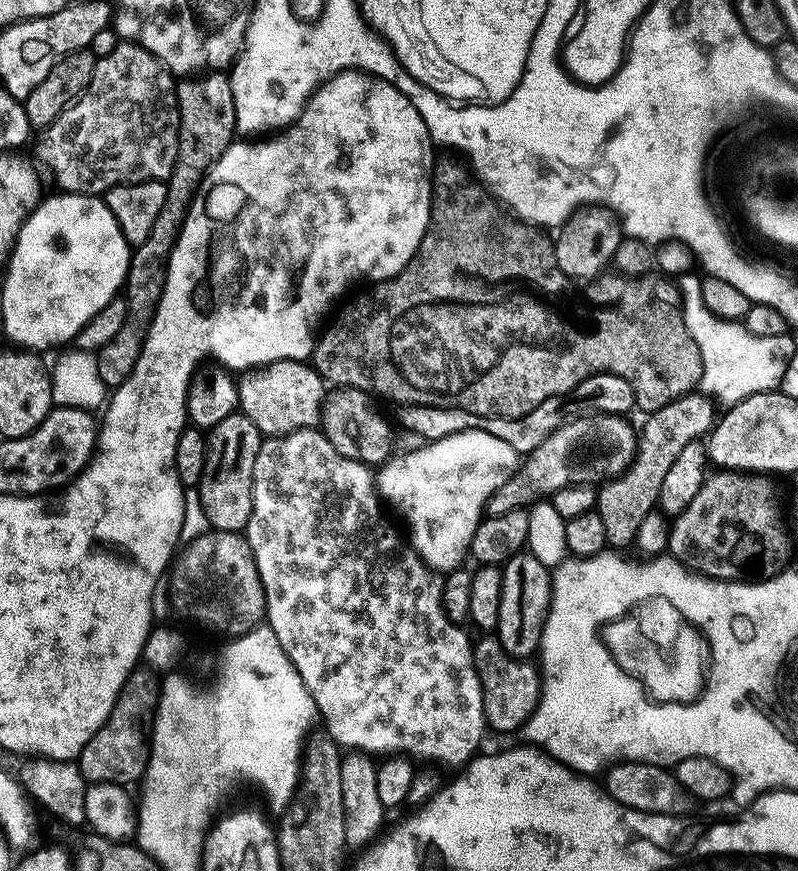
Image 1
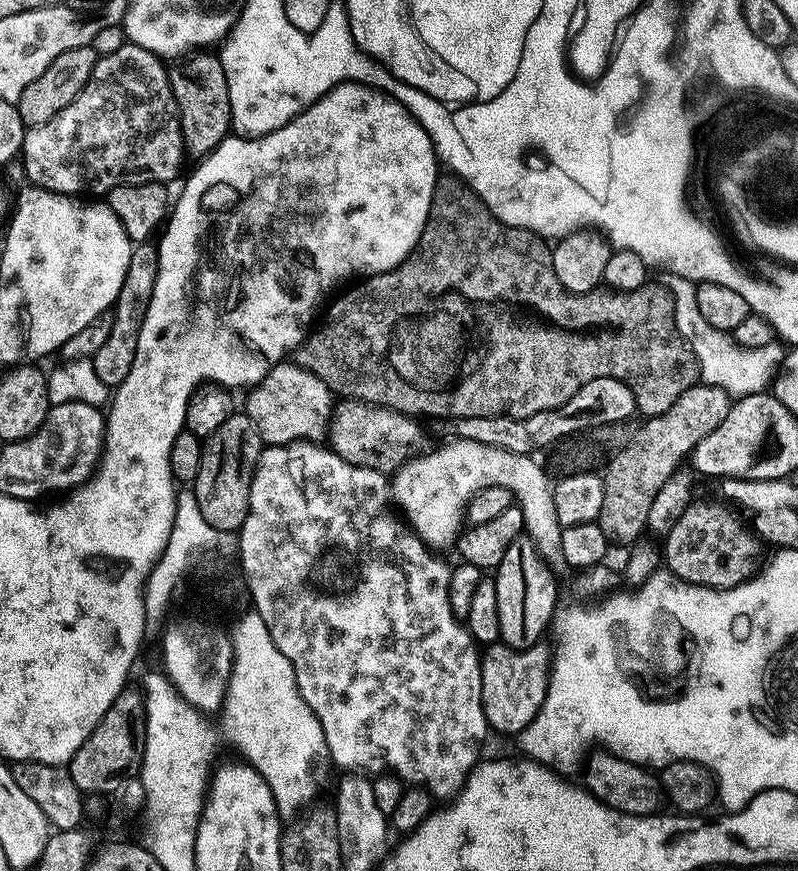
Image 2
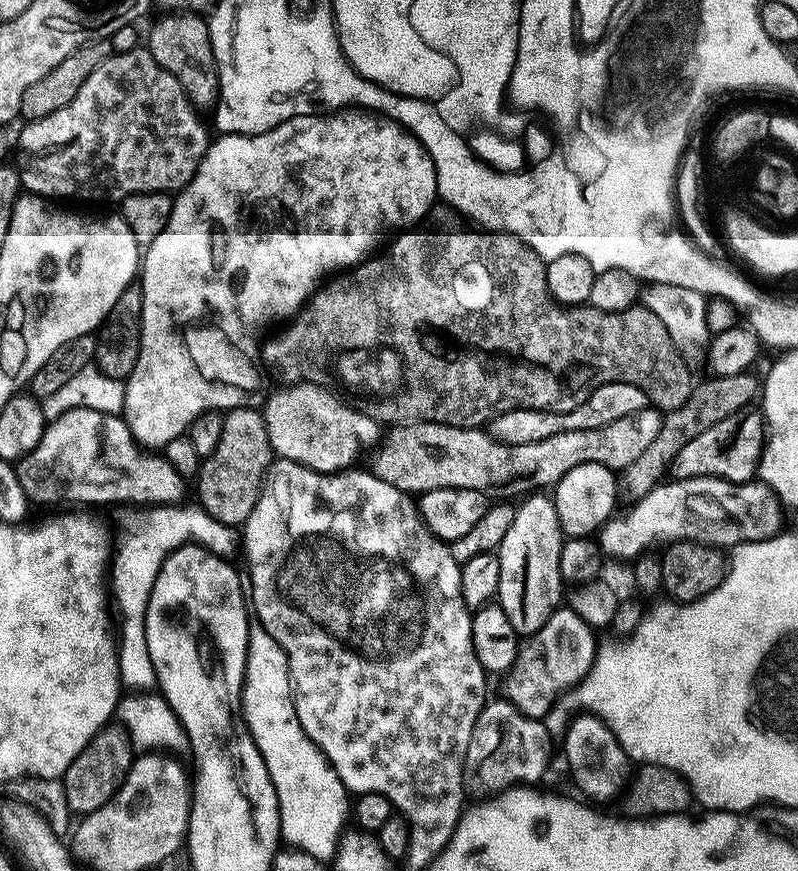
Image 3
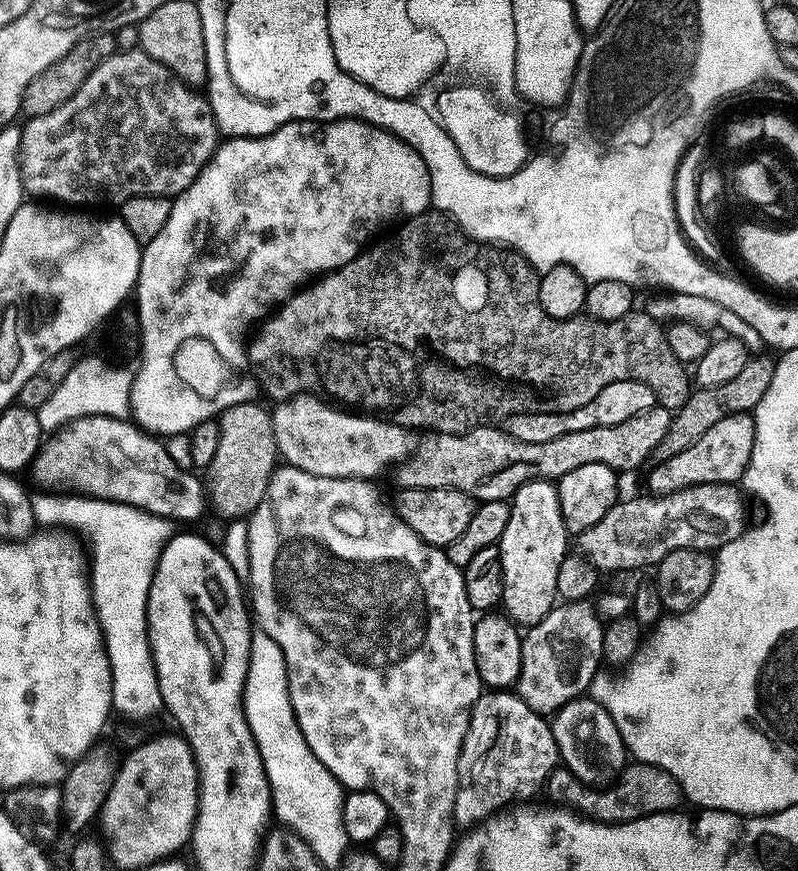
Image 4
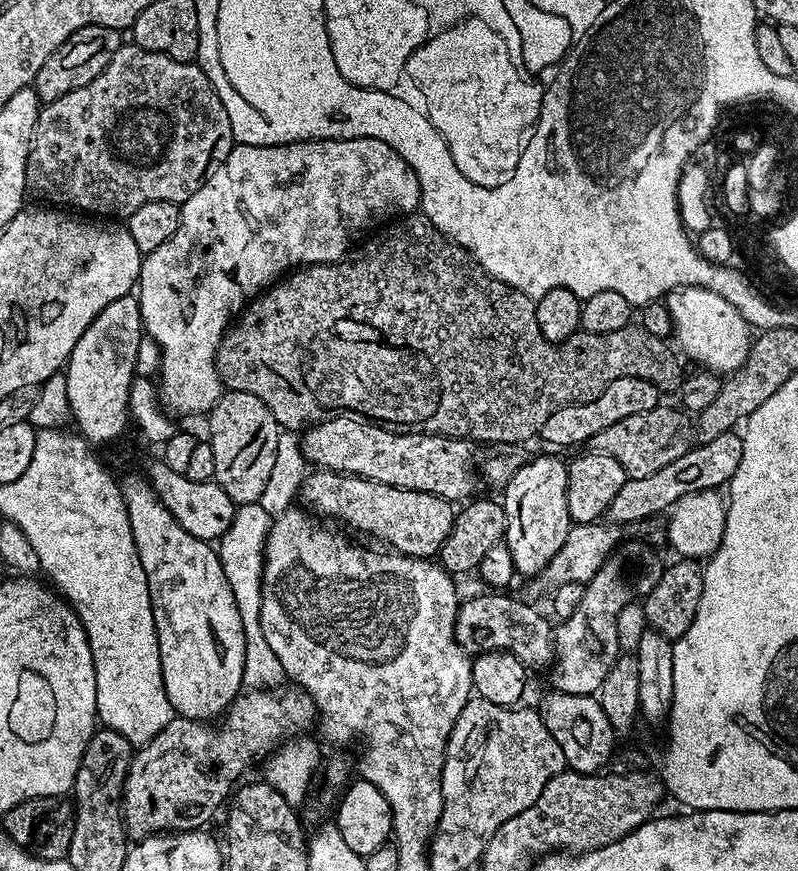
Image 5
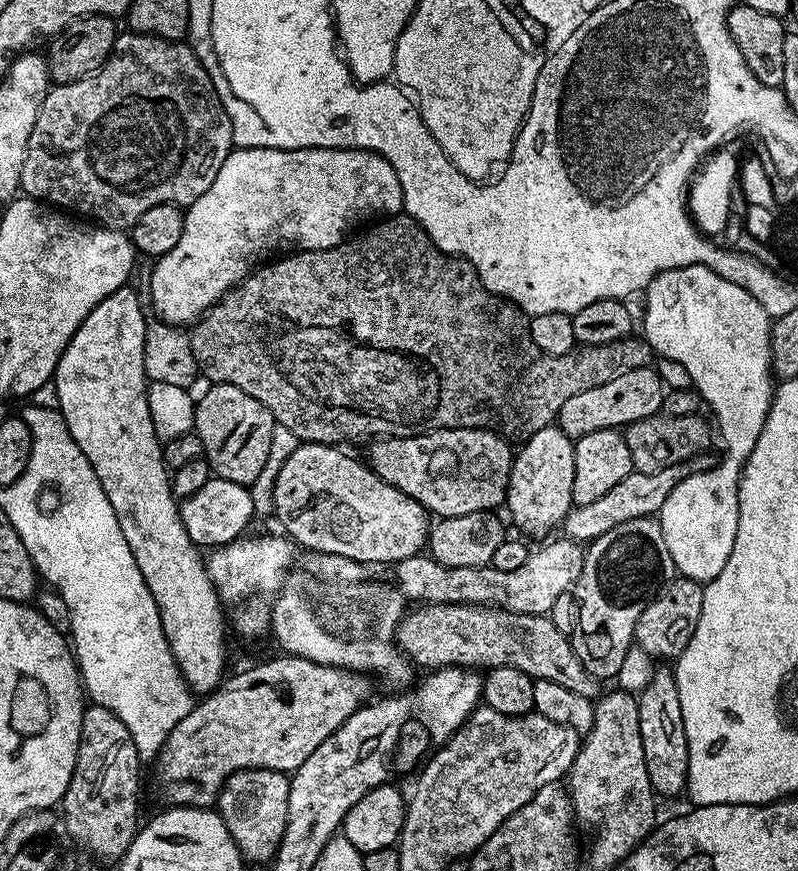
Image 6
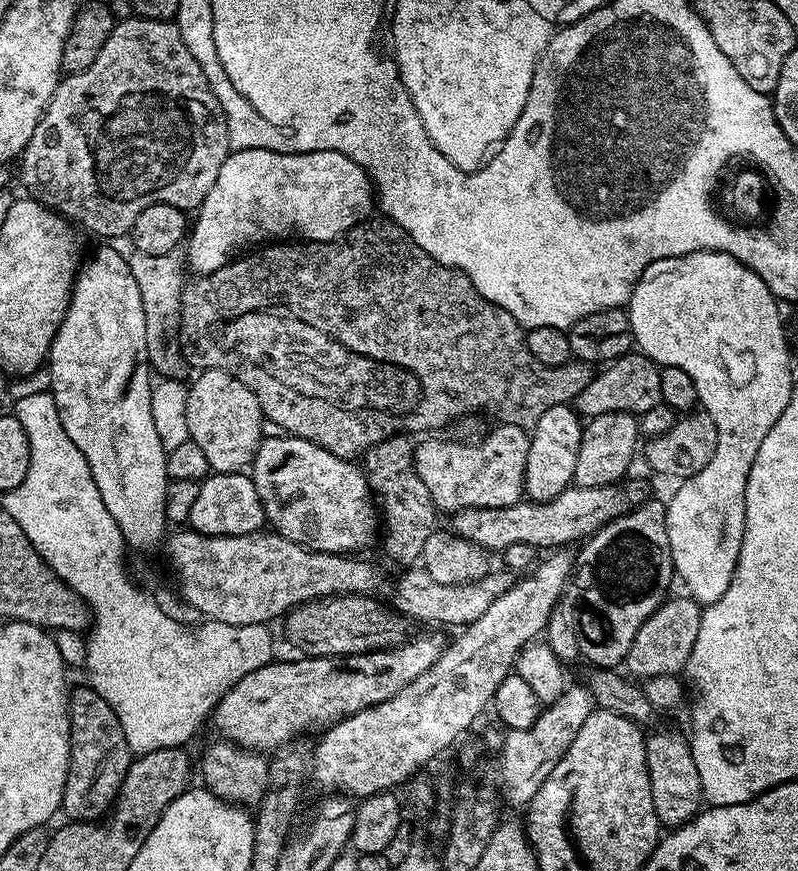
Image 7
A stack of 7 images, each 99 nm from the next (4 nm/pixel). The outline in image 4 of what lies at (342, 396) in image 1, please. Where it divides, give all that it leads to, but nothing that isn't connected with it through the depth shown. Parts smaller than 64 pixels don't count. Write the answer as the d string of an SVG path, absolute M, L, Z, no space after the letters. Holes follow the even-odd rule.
M657 406L642 414L634 414L634 418L626 418L626 422L618 422L618 426L594 426L594 430L577 430L574 434L562 434L562 438L553 438L551 442L522 442L500 426L472 428L462 436L445 432L428 434L421 444L419 441L414 457L399 469L398 484L400 488L453 488L465 492L476 502L508 500L527 480L556 482L560 477L570 474L570 470L578 470L578 466L605 464L617 470L636 468L647 456L651 457L662 438L666 438L672 418L673 413L669 409Z

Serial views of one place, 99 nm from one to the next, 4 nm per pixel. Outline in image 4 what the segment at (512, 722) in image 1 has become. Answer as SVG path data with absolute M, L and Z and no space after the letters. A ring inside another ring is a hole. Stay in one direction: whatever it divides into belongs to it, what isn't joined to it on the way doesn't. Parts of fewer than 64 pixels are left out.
M587 599L557 603L546 618L531 625L522 636L522 666L514 685L517 696L539 716L551 717L571 700L583 697L602 668L604 624Z

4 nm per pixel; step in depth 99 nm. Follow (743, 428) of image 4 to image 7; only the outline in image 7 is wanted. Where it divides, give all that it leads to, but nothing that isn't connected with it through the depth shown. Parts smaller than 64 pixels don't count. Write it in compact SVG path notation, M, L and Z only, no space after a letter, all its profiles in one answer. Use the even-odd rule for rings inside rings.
M631 480L601 488L569 486L562 490L562 494L543 502L521 502L514 506L462 510L451 517L451 531L486 550L503 550L515 544L529 544L538 550L560 550L565 546L572 546L568 544L575 540L587 541L597 530L605 528L619 516L633 512L639 504L649 499L647 486L640 480Z

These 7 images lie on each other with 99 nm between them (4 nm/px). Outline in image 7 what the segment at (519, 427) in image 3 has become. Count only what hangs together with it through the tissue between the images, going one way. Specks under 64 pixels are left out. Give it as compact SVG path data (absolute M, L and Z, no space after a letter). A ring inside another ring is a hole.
M633 350L618 357L611 364L601 367L593 375L586 390L582 390L582 394L576 396L574 407L577 413L584 418L615 412L639 414L662 403L661 394L660 368L656 361L651 360L639 350Z

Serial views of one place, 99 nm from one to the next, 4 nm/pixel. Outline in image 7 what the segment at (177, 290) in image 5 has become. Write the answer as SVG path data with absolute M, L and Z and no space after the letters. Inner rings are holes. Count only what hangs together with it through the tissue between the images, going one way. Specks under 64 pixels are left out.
M242 148L229 151L226 162L222 162L222 170L218 170L218 178L214 186L206 194L204 201L194 216L194 223L190 228L190 235L186 240L188 251L187 267L193 268L193 273L207 274L226 266L230 261L237 259L245 250L255 249L265 242L284 242L291 238L296 242L311 242L313 240L337 240L341 234L350 231L356 224L362 224L374 212L374 185L368 177L368 172L358 162L346 158L346 154L338 154L334 150L318 150L317 152L271 152L265 148Z

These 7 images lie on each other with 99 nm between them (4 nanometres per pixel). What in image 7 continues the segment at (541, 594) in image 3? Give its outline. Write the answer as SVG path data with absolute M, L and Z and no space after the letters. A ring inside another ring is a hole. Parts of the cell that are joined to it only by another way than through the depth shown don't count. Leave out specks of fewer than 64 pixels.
M572 404L550 406L542 418L538 418L530 432L530 454L526 458L524 495L529 501L552 500L573 483L574 462L582 438L582 420Z

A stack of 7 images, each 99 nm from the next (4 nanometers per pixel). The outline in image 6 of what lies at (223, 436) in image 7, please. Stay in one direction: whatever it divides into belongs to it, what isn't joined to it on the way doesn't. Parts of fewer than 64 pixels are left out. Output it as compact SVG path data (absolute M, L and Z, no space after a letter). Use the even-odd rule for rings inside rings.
M212 384L205 390L204 397L196 400L194 431L204 447L203 459L207 460L213 473L226 482L252 486L272 456L272 431L277 428L270 410L238 386Z

